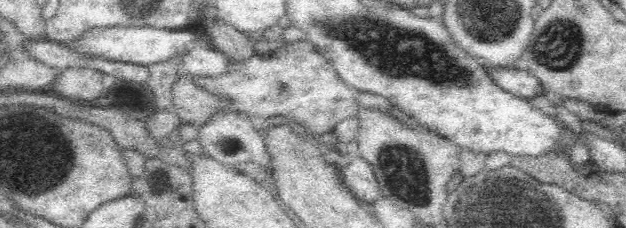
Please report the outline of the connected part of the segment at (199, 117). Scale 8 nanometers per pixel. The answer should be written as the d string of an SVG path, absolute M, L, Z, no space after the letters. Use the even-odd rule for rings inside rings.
M184 74L171 89L171 104L171 109L179 114L184 123L191 123L195 126L206 122L210 112L227 110L227 108L222 108L218 101L214 101L214 97L210 97L210 94L202 93L202 90L189 84Z

